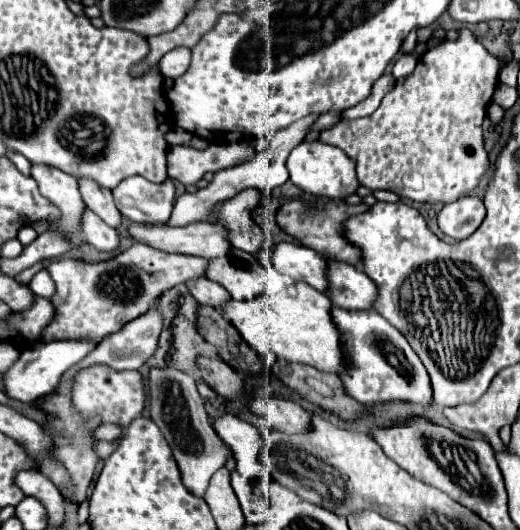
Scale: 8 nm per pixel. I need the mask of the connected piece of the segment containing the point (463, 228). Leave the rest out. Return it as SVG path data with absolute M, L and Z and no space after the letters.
M462 196L454 202L448 202L438 212L438 228L452 240L466 240L472 236L486 216L484 204L476 196Z

